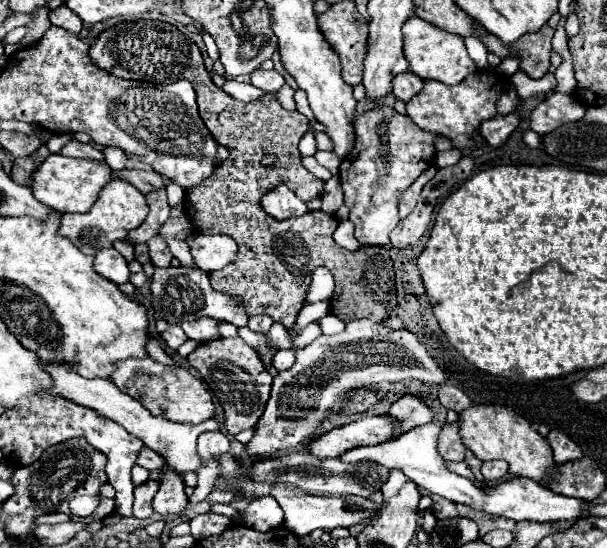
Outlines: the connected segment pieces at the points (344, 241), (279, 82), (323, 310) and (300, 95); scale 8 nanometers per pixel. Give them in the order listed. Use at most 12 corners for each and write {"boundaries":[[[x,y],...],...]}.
{"boundaries":[[[342,221],[334,231],[334,241],[344,249],[358,249],[354,225]],[[252,71],[250,83],[278,93],[286,83],[278,71]],[[328,303],[306,305],[294,327],[288,329],[290,339],[300,335],[308,323],[330,311]],[[296,89],[294,101],[298,111],[312,119],[306,93]]]}

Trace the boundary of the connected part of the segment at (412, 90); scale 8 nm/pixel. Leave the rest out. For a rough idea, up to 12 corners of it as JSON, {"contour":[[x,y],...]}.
{"contour":[[412,71],[392,79],[392,91],[408,101],[422,87],[422,79]]}

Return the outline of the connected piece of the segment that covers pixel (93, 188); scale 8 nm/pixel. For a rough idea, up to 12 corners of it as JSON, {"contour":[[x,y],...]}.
{"contour":[[48,155],[32,191],[60,213],[86,213],[112,179],[106,161]]}

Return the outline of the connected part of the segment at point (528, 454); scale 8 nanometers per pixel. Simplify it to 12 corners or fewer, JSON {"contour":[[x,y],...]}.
{"contour":[[498,405],[462,415],[462,443],[480,461],[544,487],[558,471],[548,439]]}

